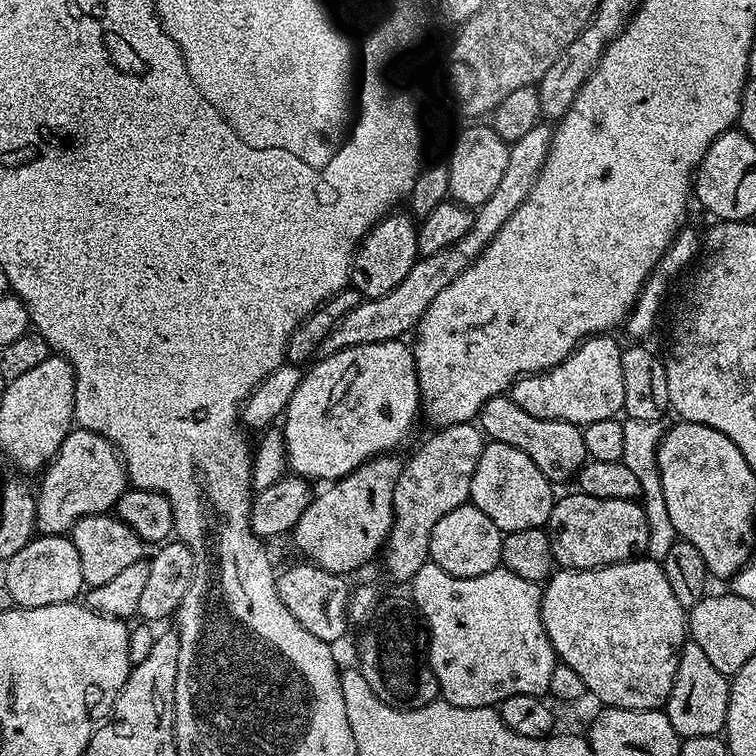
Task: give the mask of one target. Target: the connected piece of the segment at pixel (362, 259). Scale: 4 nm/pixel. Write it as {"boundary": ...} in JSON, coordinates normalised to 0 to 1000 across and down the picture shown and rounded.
{"boundary":[[[515,283],[499,294],[481,311],[481,316],[478,317],[476,324],[470,331],[466,341],[463,376],[464,380],[476,385],[478,393],[504,392],[521,384],[521,378],[526,378],[526,373],[532,373],[532,368],[537,368],[537,362],[542,362],[542,357],[552,347],[552,298],[544,284],[524,284]]]}

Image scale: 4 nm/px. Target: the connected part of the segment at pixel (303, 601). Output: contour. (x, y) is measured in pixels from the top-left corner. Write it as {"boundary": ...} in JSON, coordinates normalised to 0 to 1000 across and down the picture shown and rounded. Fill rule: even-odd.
{"boundary":[[[396,743],[388,751],[372,755],[365,765],[368,775],[368,791],[384,812],[415,844],[426,844],[426,849],[443,853],[444,847],[455,841],[455,835],[463,831],[460,817],[460,790],[463,787],[463,772],[459,772],[456,763],[447,757],[434,757],[411,743]]]}

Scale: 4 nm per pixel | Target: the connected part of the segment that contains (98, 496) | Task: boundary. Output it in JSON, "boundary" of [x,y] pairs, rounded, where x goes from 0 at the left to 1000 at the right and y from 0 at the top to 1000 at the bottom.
{"boundary":[[[101,563],[97,565],[95,570],[91,571],[90,577],[82,585],[82,590],[77,590],[74,597],[74,604],[66,610],[62,619],[57,620],[56,631],[58,630],[58,636],[53,640],[53,651],[50,646],[50,652],[48,657],[48,704],[61,708],[61,709],[82,709],[94,705],[95,697],[104,690],[108,685],[115,683],[135,683],[147,679],[152,673],[156,659],[165,651],[171,644],[172,636],[169,632],[169,623],[164,619],[164,610],[161,607],[160,599],[153,597],[153,593],[143,583],[140,579],[135,579],[135,574],[124,574],[119,569]]]}

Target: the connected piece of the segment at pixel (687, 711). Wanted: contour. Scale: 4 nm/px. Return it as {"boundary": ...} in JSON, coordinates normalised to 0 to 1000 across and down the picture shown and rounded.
{"boundary":[[[910,849],[899,860],[892,907],[884,919],[881,940],[886,960],[899,975],[923,976],[923,971],[951,974],[963,956],[963,913],[966,899],[934,872],[934,865],[921,852]]]}

